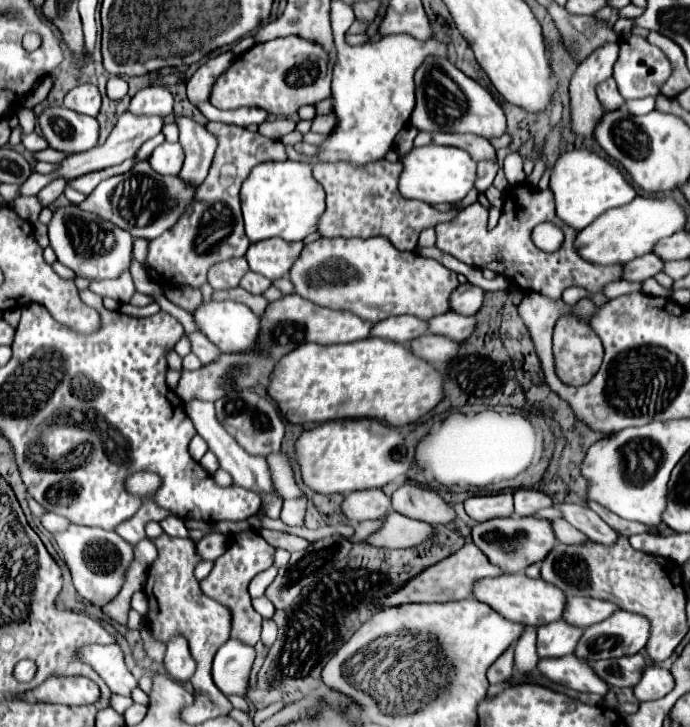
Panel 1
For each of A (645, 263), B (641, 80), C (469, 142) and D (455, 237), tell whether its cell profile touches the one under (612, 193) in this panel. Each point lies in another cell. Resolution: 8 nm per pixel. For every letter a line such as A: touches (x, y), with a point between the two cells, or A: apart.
A: apart
B: apart
C: apart
D: touches (557, 215)

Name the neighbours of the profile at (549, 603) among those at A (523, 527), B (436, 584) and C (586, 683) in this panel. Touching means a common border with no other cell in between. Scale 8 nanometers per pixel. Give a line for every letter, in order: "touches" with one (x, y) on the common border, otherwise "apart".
A: touches (514, 572)
B: touches (484, 578)
C: apart

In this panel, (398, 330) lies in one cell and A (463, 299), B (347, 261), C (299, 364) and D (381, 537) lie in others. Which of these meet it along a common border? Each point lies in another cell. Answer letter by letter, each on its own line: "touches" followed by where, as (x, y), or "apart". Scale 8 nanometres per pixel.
A: apart
B: touches (402, 314)
C: touches (389, 340)
D: apart

